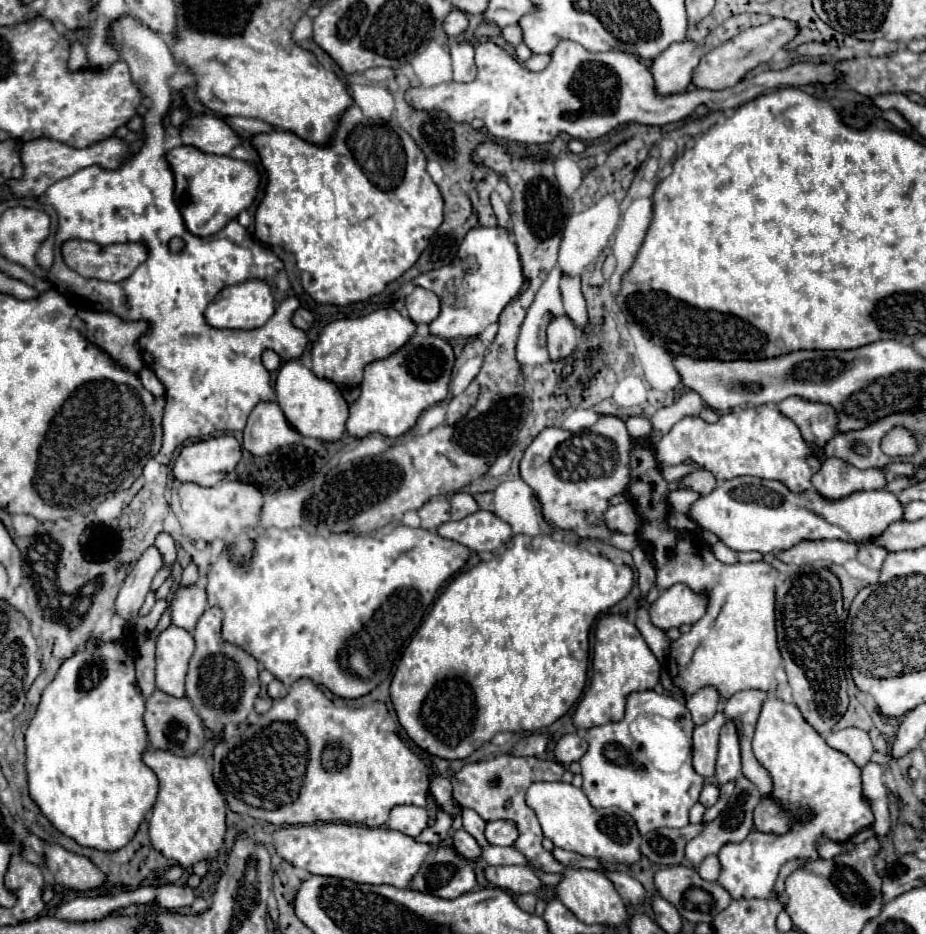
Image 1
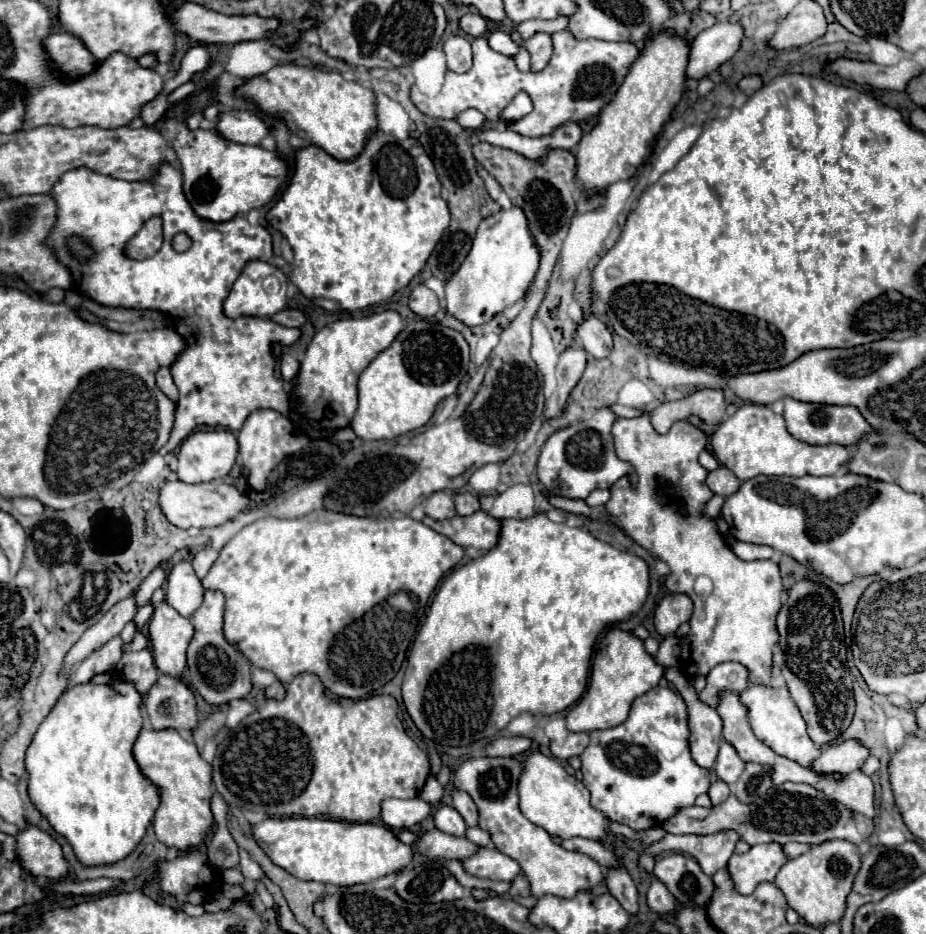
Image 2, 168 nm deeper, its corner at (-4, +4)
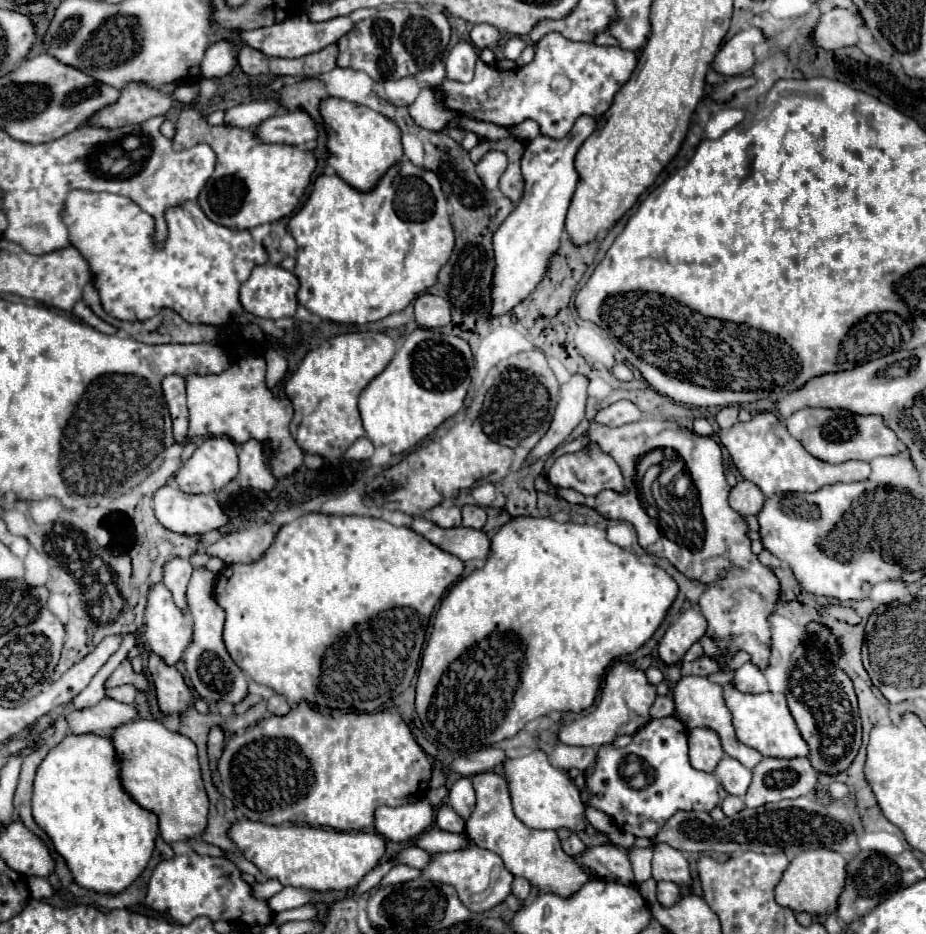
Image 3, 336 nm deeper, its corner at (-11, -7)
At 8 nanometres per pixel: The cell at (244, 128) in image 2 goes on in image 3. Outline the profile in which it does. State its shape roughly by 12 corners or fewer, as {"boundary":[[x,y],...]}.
{"boundary":[[304,111],[274,115],[252,129],[262,143],[316,139]]}

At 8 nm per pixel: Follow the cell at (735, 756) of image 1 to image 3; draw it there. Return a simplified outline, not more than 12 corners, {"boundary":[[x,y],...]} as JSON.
{"boundary":[[728,757],[718,763],[716,775],[730,795],[744,797],[752,771]]}

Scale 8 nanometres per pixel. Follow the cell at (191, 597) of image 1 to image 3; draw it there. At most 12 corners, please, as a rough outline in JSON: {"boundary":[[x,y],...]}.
{"boundary":[[172,559],[164,567],[164,585],[174,603],[190,617],[186,603],[194,569],[188,559]]}

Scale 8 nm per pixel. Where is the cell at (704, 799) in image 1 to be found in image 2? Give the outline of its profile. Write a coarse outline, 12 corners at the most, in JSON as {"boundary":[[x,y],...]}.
{"boundary":[[721,780],[711,784],[709,798],[721,804],[729,796],[729,786]]}

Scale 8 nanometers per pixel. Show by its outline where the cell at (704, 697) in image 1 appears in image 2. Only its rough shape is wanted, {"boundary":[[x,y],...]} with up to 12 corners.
{"boundary":[[723,662],[707,674],[699,698],[717,706],[721,690],[741,692],[749,670],[739,662]]}

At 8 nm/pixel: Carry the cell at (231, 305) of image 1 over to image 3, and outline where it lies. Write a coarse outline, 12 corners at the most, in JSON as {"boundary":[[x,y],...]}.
{"boundary":[[258,265],[240,287],[244,311],[288,319],[298,279]]}

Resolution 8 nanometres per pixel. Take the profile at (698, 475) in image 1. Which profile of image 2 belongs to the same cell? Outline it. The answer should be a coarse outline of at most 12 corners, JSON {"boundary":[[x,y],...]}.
{"boundary":[[729,468],[713,470],[707,486],[727,498],[739,490],[741,482]]}

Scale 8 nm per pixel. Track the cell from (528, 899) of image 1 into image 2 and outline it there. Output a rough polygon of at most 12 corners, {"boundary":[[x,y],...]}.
{"boundary":[[525,876],[511,882],[511,896],[529,896],[529,882]]}

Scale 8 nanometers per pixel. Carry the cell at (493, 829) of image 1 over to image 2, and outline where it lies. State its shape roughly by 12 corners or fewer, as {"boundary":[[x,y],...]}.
{"boundary":[[479,826],[467,828],[467,840],[491,846],[491,836]]}

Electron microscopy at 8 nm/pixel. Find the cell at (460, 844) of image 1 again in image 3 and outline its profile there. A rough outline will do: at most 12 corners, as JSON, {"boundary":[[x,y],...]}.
{"boundary":[[446,803],[436,825],[448,833],[464,833],[464,819]]}

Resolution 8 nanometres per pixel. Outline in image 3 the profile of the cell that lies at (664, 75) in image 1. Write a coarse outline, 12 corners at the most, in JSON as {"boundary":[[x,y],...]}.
{"boundary":[[738,31],[712,61],[720,75],[740,75],[754,65],[762,31]]}

